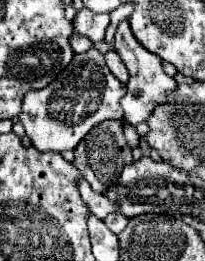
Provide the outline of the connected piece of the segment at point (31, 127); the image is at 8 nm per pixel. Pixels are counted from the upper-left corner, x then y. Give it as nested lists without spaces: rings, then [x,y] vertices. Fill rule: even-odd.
[[[89,49],[85,53],[77,53],[71,63],[45,89],[29,91],[25,95],[19,121],[37,151],[61,153],[65,149],[75,149],[77,143],[101,121],[123,119],[123,109],[119,105],[119,99],[123,95],[125,85],[117,77],[113,77],[103,61],[103,55],[97,49]],[[93,87],[101,89],[101,103],[91,103],[89,93]]]

